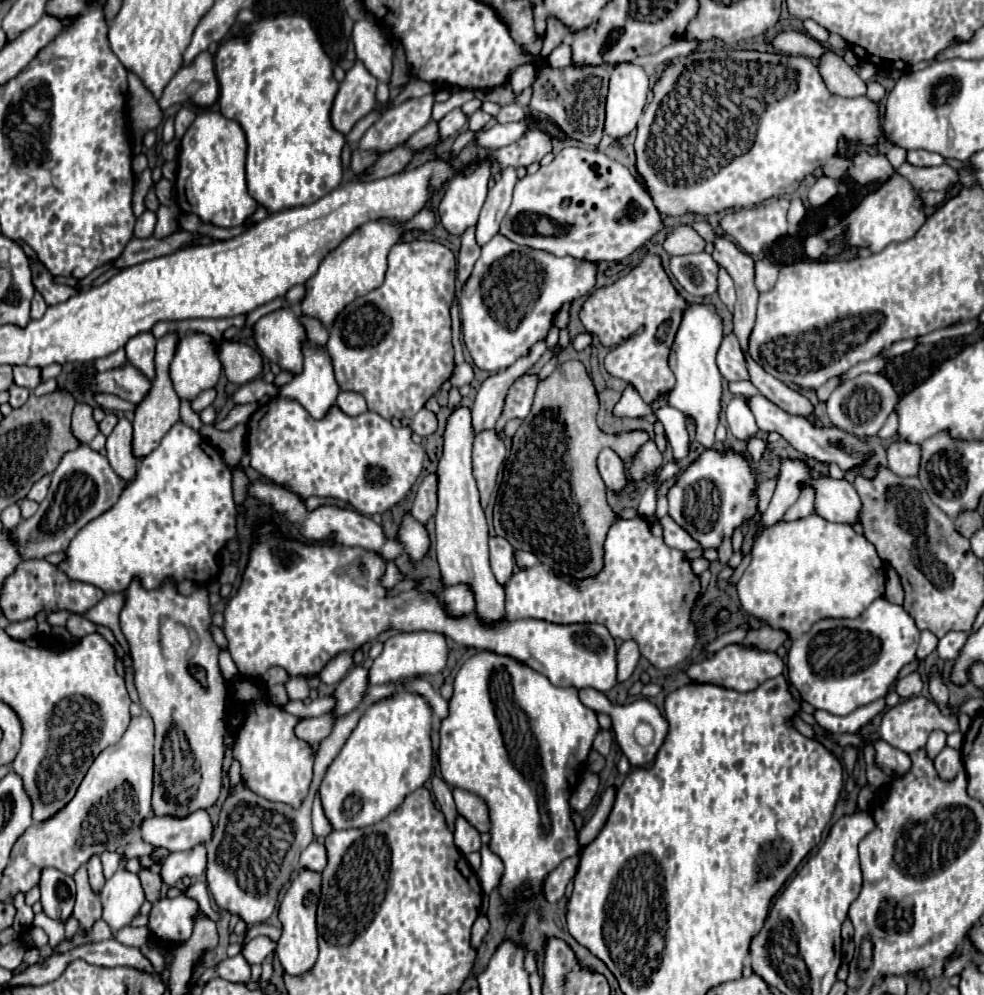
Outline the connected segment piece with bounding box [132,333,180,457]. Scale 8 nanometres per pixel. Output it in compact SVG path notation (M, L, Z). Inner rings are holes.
M166 333L164 337L160 337L156 341L156 357L154 357L154 367L156 367L156 377L152 379L152 387L150 393L146 393L146 397L136 405L134 411L134 455L136 457L144 457L148 453L152 453L162 437L170 431L170 427L180 419L180 399L174 391L173 384L170 379L170 361L174 357L174 349L178 345L178 333Z

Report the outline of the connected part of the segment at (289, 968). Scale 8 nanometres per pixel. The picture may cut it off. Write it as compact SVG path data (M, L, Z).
M300 871L298 877L292 881L284 901L280 905L280 921L282 921L282 937L276 947L276 955L288 975L300 977L314 967L318 957L318 943L316 943L316 905L320 899L320 875L314 871Z

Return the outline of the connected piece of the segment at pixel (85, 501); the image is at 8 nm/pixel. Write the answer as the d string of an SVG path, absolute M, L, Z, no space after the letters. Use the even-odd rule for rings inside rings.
M80 445L76 451L66 453L52 473L50 493L40 503L38 511L10 529L10 539L16 543L18 555L22 559L42 559L50 553L66 551L74 535L86 523L106 513L128 485L130 481L122 481L122 477L114 473L106 455L92 451L88 445Z

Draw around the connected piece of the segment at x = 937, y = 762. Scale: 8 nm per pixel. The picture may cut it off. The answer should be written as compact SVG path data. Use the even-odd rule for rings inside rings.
M944 747L938 757L934 759L934 767L940 775L942 781L952 781L956 777L956 773L962 769L962 755L956 749Z

